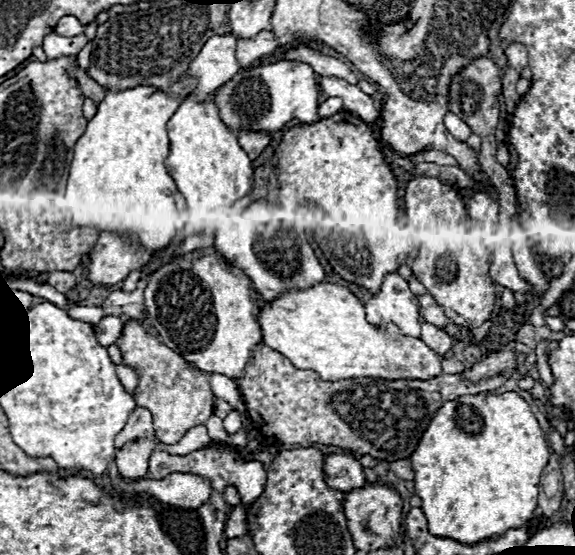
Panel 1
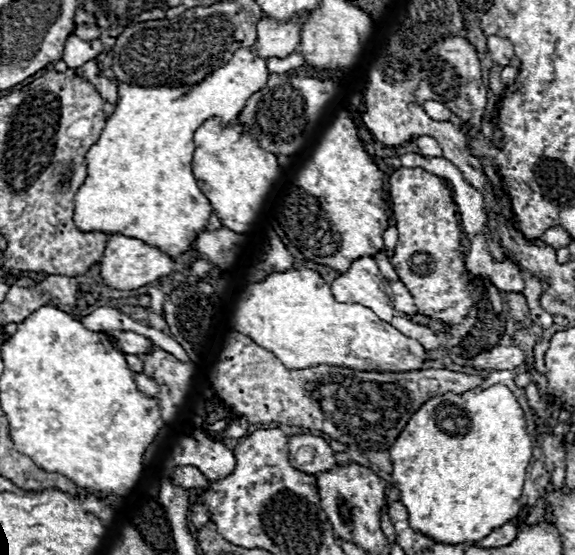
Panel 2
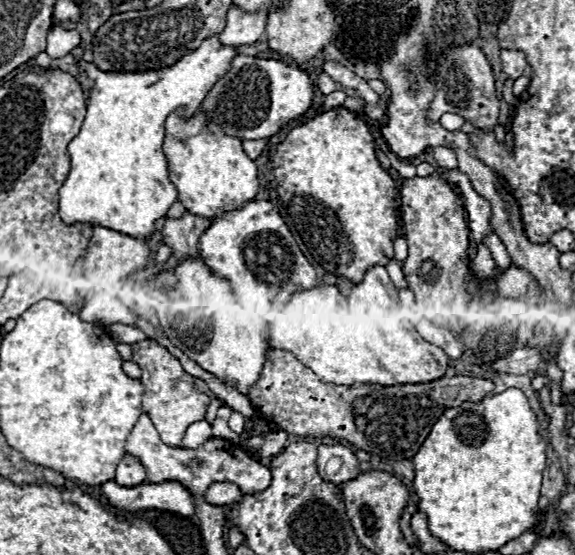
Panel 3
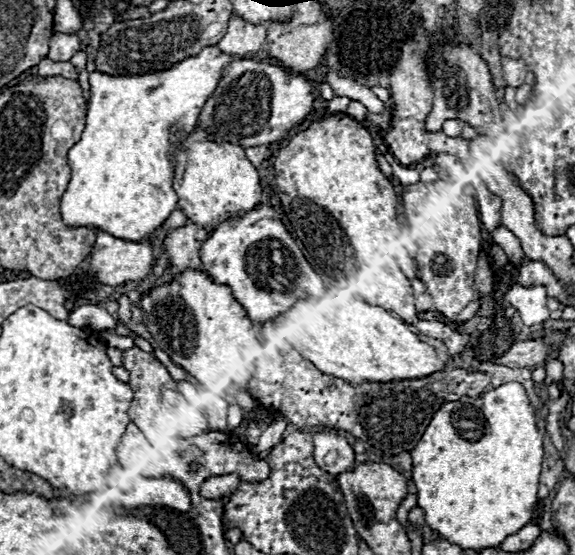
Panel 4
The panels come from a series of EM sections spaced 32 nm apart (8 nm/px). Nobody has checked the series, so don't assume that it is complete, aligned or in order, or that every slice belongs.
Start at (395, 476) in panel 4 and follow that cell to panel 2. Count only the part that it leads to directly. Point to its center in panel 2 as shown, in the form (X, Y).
(352, 495)

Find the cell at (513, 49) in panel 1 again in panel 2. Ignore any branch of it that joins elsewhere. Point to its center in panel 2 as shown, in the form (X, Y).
(501, 48)

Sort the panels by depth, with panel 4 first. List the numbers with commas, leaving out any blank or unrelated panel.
4, 3, 2, 1

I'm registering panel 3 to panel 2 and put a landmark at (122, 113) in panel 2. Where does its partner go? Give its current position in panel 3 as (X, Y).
(101, 104)

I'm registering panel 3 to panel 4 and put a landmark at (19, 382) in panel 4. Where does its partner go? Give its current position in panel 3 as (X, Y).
(32, 377)

